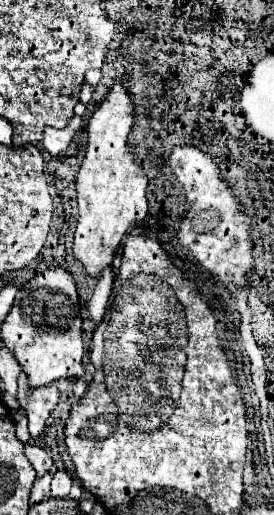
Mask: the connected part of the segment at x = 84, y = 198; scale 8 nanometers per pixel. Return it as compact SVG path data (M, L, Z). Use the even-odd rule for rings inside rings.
M116 83L112 85L108 97L102 101L102 105L94 111L94 115L88 121L88 147L86 147L86 155L84 161L80 165L78 171L78 179L76 179L76 191L78 191L78 225L76 225L76 233L74 233L74 257L84 265L86 273L90 277L100 277L104 273L104 269L112 267L114 257L118 255L120 247L122 247L122 239L140 223L144 221L146 213L148 213L148 201L146 201L146 185L148 179L142 173L142 169L134 163L132 153L128 151L126 145L126 137L130 133L132 127L132 101L128 99L128 91Z

